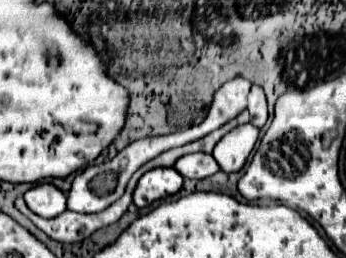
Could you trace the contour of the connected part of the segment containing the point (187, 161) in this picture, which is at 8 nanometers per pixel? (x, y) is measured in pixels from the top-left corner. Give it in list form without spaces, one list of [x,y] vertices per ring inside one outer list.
[[[191,153],[191,155],[183,155],[181,159],[177,159],[175,169],[187,179],[205,179],[205,177],[215,175],[219,171],[219,165],[215,163],[213,155]]]

